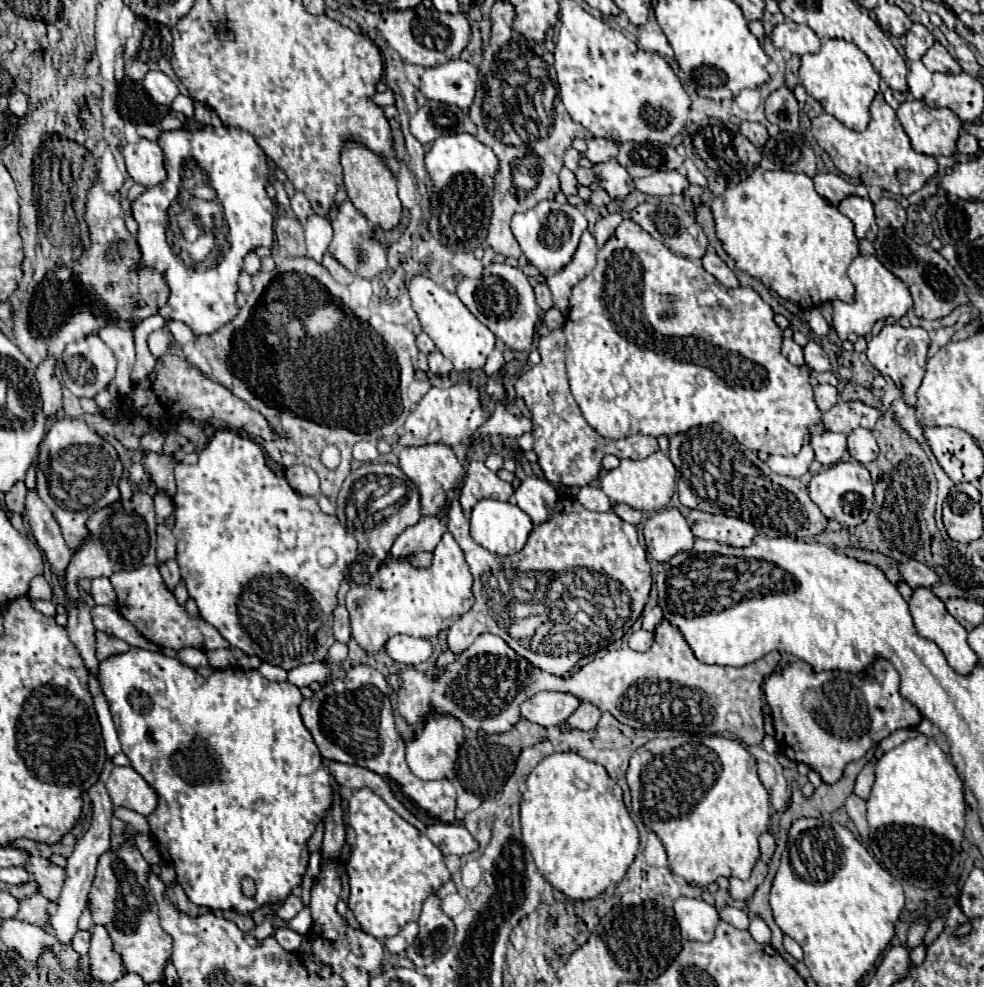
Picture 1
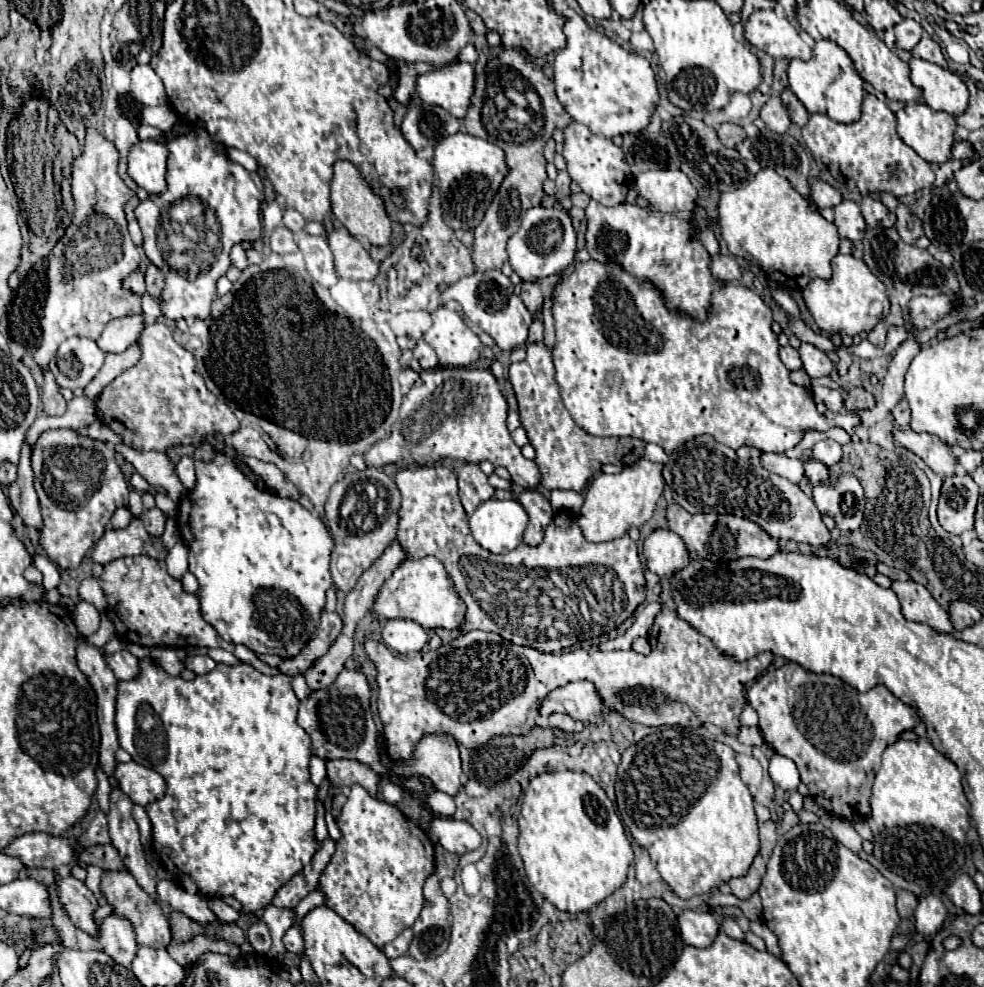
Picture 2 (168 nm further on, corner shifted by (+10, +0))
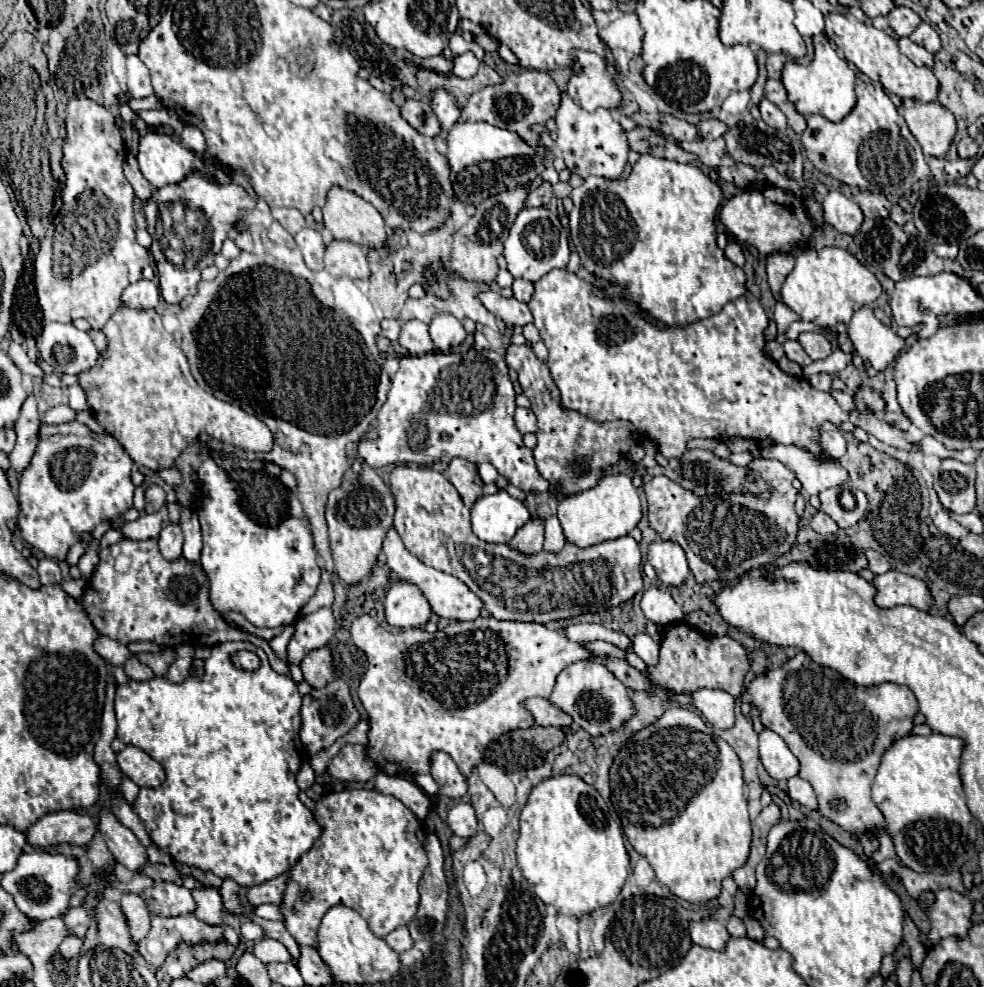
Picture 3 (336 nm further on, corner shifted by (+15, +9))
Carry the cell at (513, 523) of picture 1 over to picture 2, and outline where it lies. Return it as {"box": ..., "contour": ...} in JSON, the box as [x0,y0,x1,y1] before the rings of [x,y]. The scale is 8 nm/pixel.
{"box":[469,499,529,553],"contour":[[[489,499],[469,515],[469,527],[475,541],[491,553],[509,553],[519,547],[527,523],[529,517],[515,499]]]}

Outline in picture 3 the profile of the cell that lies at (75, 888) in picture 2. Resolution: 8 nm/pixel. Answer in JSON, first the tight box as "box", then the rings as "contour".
{"box":[96,900,140,958],"contour":[[[100,900],[96,906],[96,918],[98,918],[98,934],[100,944],[106,948],[120,948],[130,956],[140,958],[138,942],[132,940],[128,930],[128,920],[124,918],[124,912],[120,910],[118,902]]]}

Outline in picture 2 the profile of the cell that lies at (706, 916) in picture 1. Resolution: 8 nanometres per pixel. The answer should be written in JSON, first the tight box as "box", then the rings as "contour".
{"box":[677,909,719,947],"contour":[[[685,909],[677,915],[677,921],[683,941],[693,947],[709,947],[719,931],[719,923],[709,911]]]}

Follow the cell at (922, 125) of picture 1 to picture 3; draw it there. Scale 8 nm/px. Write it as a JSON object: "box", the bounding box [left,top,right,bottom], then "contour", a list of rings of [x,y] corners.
{"box":[898,98,956,158],"contour":[[[914,98],[902,100],[898,112],[910,126],[910,132],[922,146],[926,156],[944,158],[954,134],[956,134],[956,120],[950,110],[940,106],[940,102],[920,102]]]}

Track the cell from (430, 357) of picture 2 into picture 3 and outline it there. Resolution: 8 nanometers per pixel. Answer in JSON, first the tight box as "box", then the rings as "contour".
{"box":[398,320,434,356],"contour":[[[408,320],[402,324],[398,342],[412,354],[412,356],[422,356],[434,350],[434,342],[428,334],[428,324],[420,320]]]}

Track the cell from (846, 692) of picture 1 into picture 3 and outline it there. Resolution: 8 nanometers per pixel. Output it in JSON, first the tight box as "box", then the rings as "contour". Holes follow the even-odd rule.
{"box":[748,652,918,838],"contour":[[[798,652],[786,664],[756,676],[748,686],[748,694],[760,710],[762,724],[782,736],[800,760],[798,776],[812,784],[822,816],[850,832],[852,838],[886,830],[884,814],[872,802],[870,788],[884,750],[892,742],[908,736],[914,728],[918,702],[908,686],[856,686],[836,670],[820,666],[808,654]],[[834,798],[846,800],[846,810],[834,810]]]}

